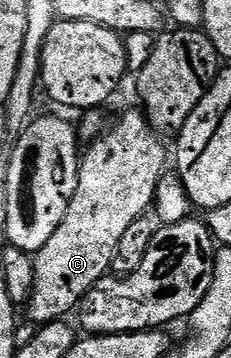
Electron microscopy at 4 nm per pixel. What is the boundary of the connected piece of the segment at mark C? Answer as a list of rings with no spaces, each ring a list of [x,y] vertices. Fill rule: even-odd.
[[[139,109],[128,110],[120,119],[116,122],[116,127],[113,130],[108,130],[96,143],[93,144],[89,150],[83,151],[80,160],[80,171],[78,172],[78,184],[74,188],[74,196],[70,200],[70,204],[66,208],[66,216],[62,216],[62,224],[58,224],[58,228],[54,232],[54,236],[50,236],[50,240],[46,240],[46,244],[42,244],[42,248],[37,250],[32,263],[34,264],[34,288],[32,294],[28,297],[26,303],[26,311],[28,310],[27,317],[31,321],[37,324],[43,324],[45,322],[58,322],[67,319],[68,313],[75,311],[79,307],[80,301],[92,291],[94,284],[98,284],[98,280],[102,280],[111,271],[112,262],[116,259],[116,253],[118,252],[118,243],[122,240],[123,233],[126,232],[126,228],[130,228],[130,224],[134,220],[138,220],[144,214],[149,213],[150,207],[153,205],[156,196],[156,189],[158,188],[159,180],[166,173],[166,167],[164,167],[164,161],[169,161],[170,154],[164,151],[161,135],[157,134],[148,124],[148,119],[144,117],[143,113]]]

